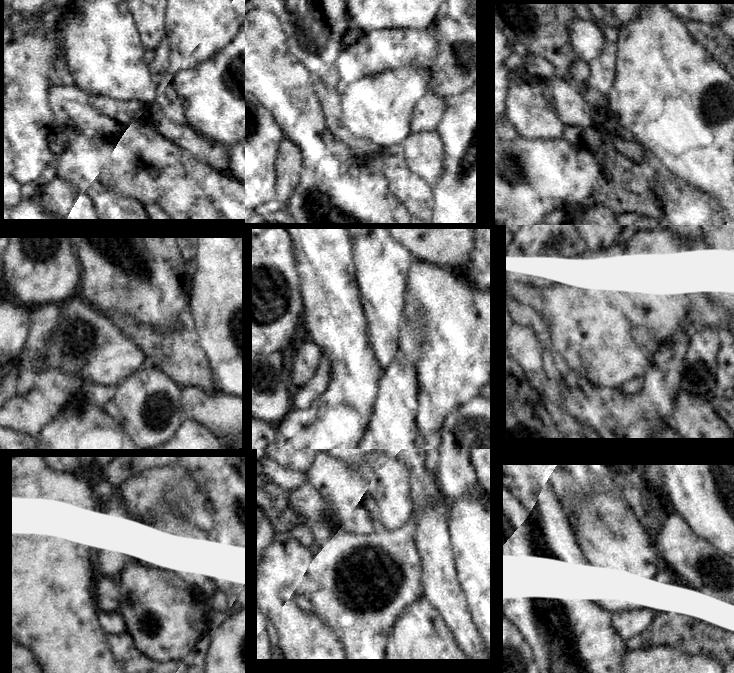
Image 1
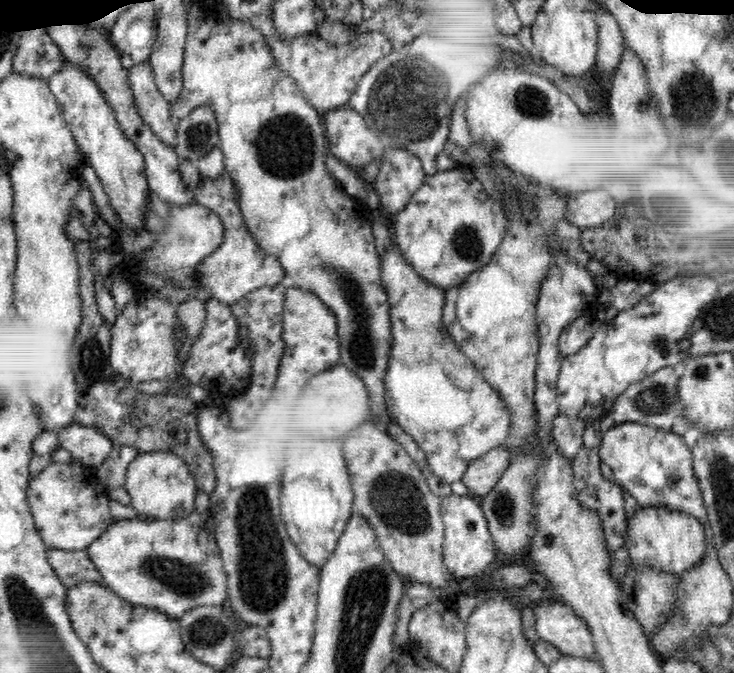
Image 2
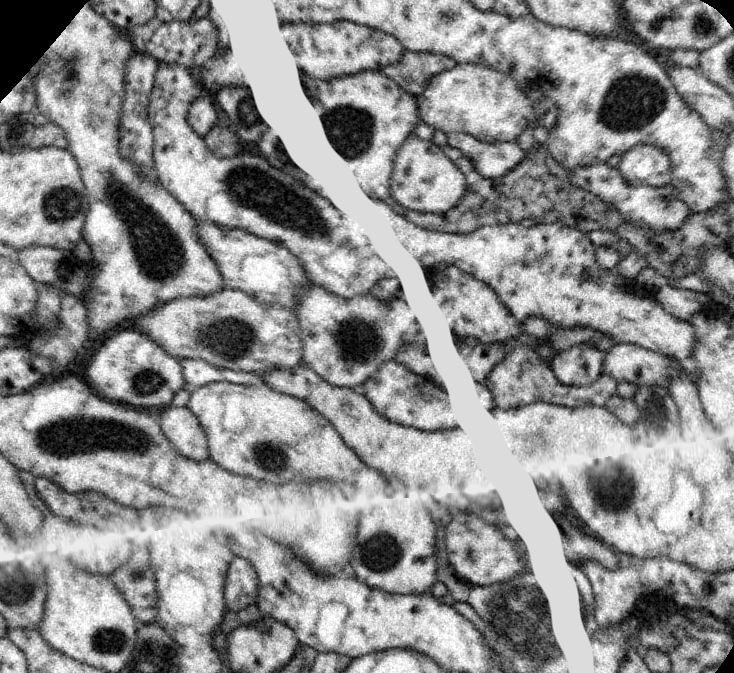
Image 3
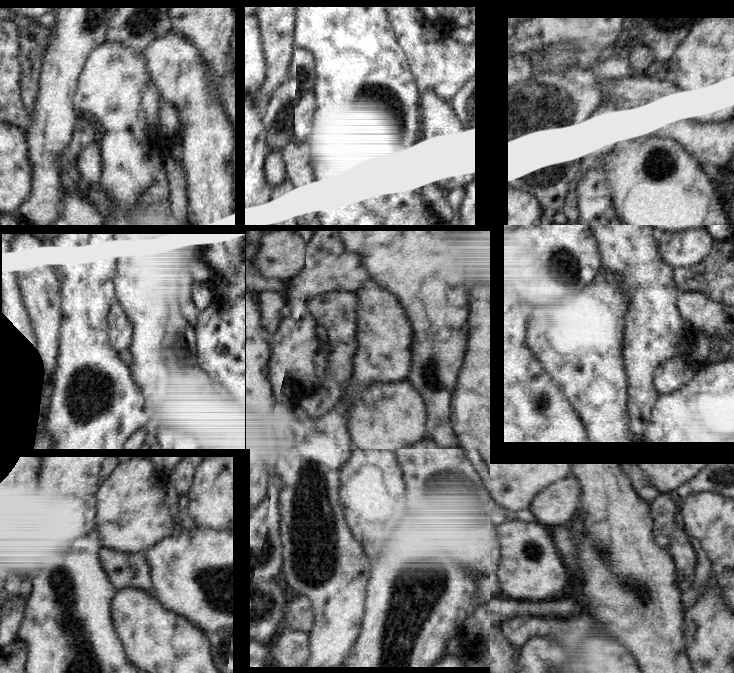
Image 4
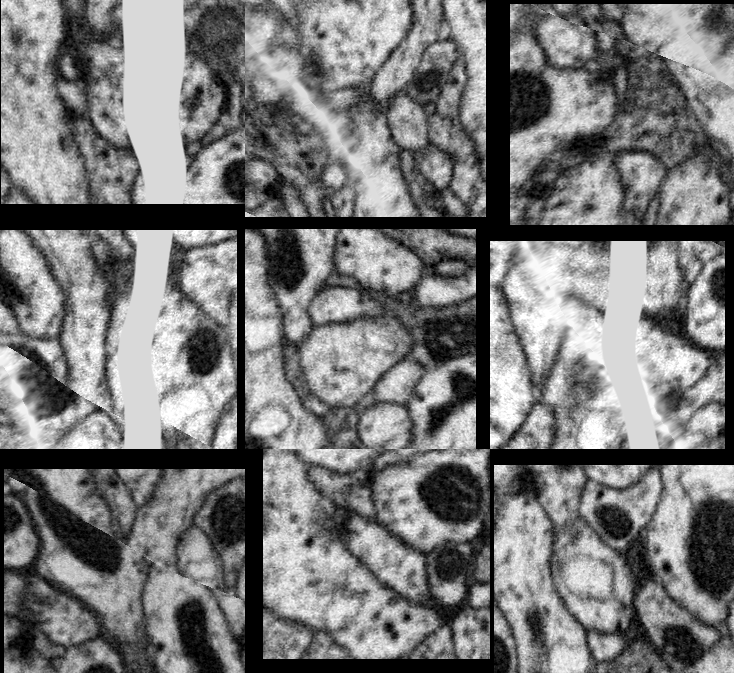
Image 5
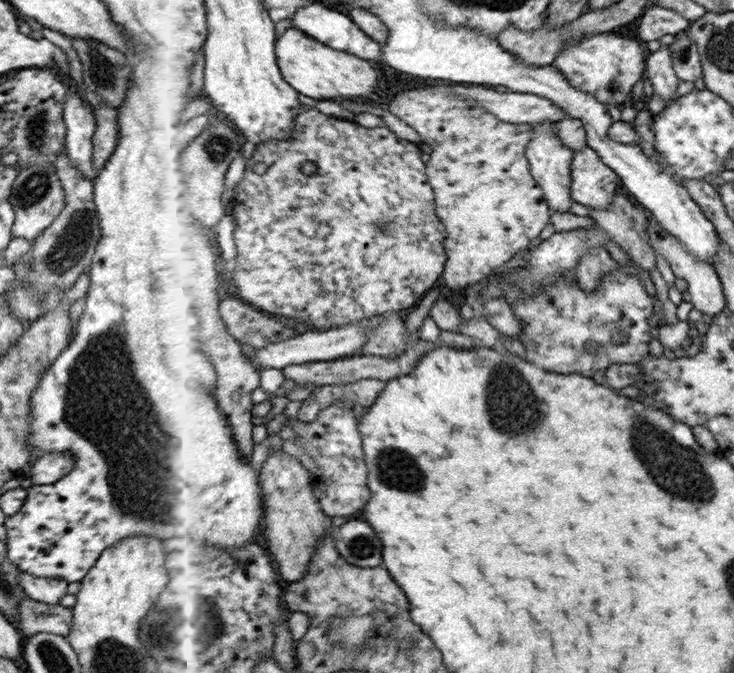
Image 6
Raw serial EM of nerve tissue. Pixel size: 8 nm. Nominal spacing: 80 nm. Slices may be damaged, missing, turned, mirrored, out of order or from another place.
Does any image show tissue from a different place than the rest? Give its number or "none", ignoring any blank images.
6

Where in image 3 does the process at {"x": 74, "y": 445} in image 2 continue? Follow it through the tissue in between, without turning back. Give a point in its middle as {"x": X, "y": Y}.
{"x": 496, "y": 160}

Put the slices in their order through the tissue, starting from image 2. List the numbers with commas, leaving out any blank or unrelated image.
2, 4, 3, 5, 1

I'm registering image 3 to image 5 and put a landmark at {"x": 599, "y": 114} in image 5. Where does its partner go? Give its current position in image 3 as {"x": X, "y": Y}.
{"x": 562, "y": 155}

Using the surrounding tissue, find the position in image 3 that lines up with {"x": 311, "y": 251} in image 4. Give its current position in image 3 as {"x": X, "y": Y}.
{"x": 552, "y": 369}

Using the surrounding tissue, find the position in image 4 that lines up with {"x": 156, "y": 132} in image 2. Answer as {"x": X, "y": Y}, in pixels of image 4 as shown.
{"x": 250, "y": 94}

